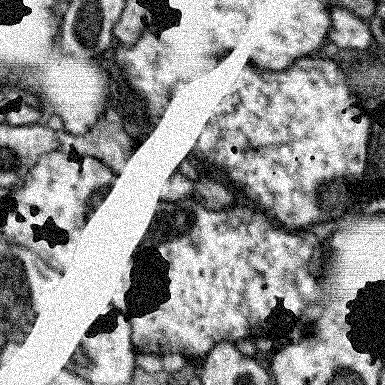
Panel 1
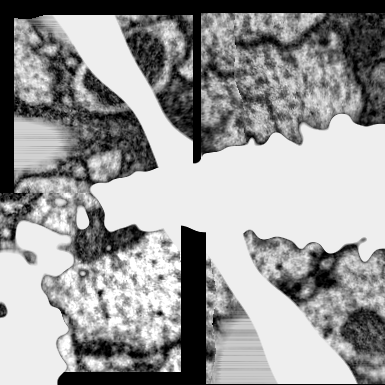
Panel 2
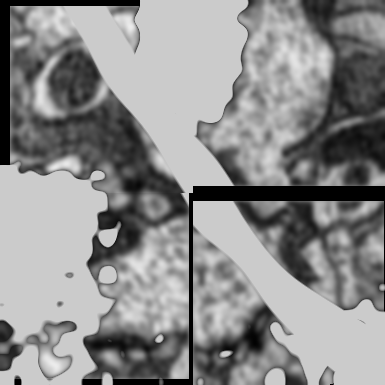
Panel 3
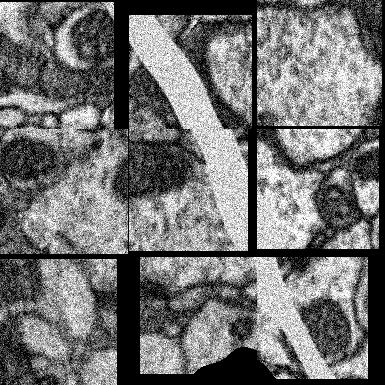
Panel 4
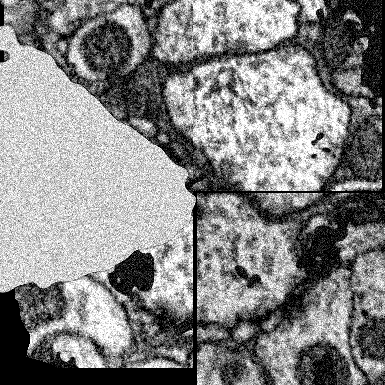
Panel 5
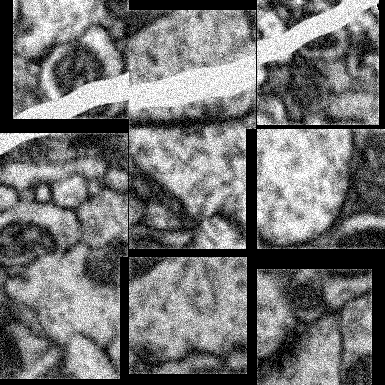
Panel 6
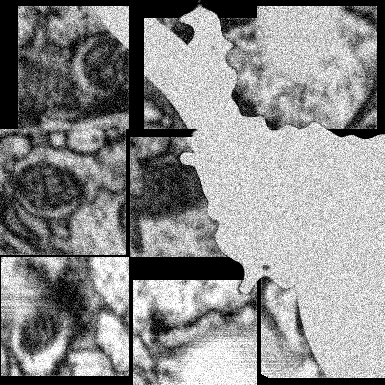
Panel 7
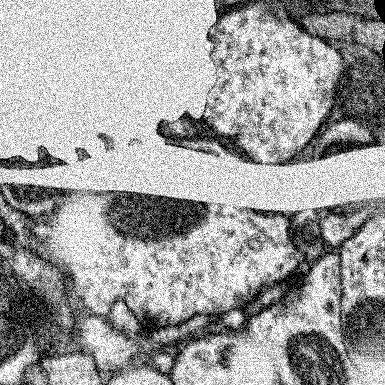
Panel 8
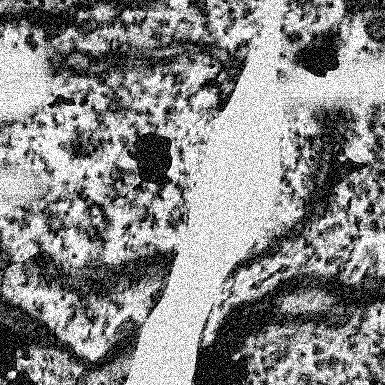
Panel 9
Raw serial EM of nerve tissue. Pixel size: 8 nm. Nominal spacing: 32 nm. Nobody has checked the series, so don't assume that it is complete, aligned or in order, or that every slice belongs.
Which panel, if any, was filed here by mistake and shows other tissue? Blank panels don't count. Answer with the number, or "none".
9

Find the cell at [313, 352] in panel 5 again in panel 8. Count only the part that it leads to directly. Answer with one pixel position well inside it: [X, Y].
[301, 339]

